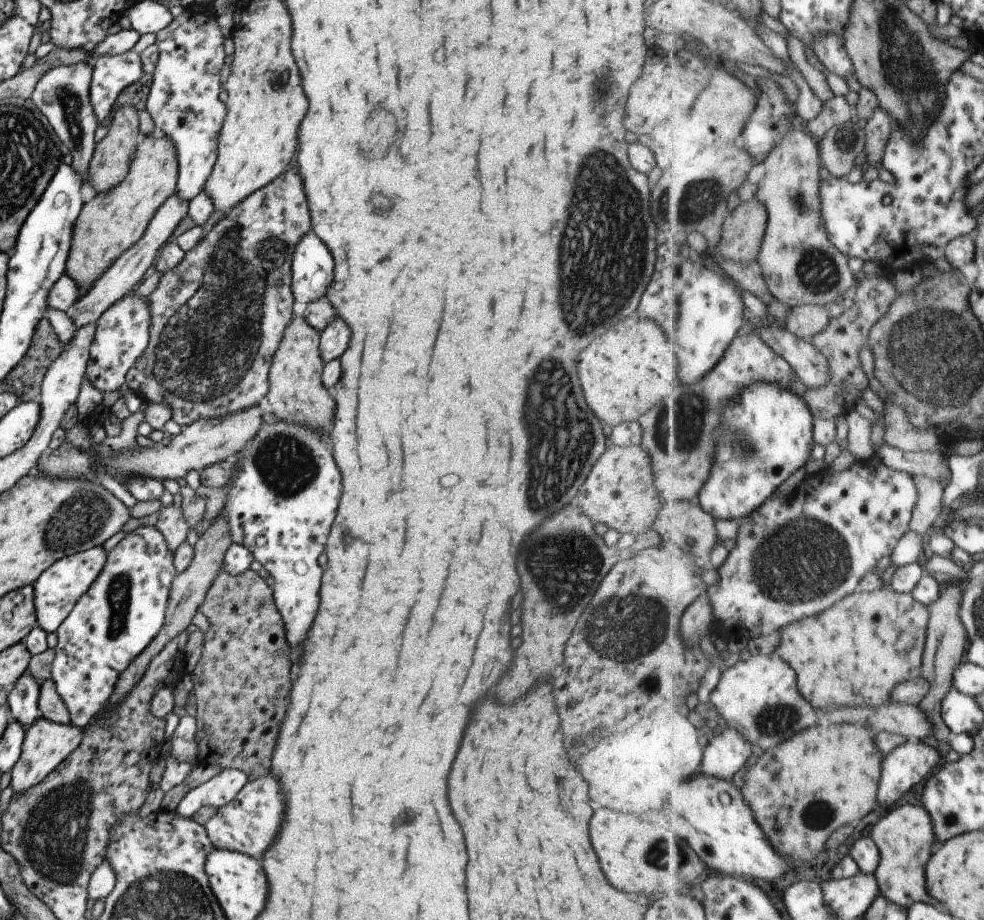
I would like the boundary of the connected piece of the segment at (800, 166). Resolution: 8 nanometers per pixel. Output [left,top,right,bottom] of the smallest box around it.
[758,127,860,307]

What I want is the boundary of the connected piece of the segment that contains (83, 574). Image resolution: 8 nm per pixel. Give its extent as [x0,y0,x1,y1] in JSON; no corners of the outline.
[34,546,108,633]

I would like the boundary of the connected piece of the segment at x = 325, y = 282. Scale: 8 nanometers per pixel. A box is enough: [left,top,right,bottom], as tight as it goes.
[291,232,334,304]

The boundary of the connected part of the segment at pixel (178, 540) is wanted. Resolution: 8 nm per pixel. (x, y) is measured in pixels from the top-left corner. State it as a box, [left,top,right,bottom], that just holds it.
[156,506,190,554]

